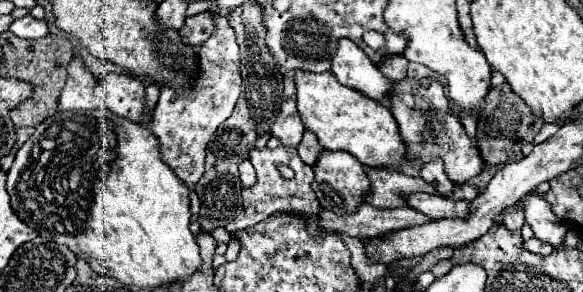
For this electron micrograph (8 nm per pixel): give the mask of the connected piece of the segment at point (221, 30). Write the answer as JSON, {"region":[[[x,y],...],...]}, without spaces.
{"region":[[[216,16],[216,32],[200,48],[200,68],[202,76],[192,90],[172,90],[162,88],[158,104],[154,108],[148,130],[156,136],[164,164],[190,188],[204,174],[206,146],[216,132],[216,128],[230,118],[234,104],[241,93],[242,78],[240,71],[239,46],[232,26],[226,16]]]}

